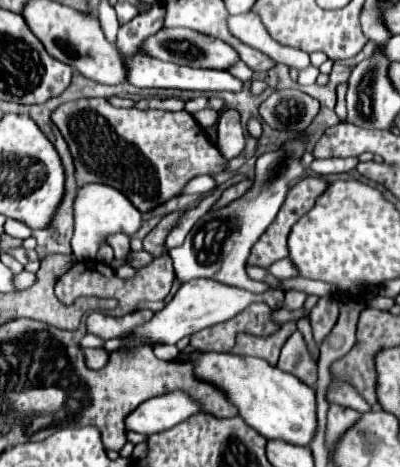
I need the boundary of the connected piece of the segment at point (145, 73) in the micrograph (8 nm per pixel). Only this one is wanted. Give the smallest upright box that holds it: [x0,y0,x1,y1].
[128,55,242,91]

